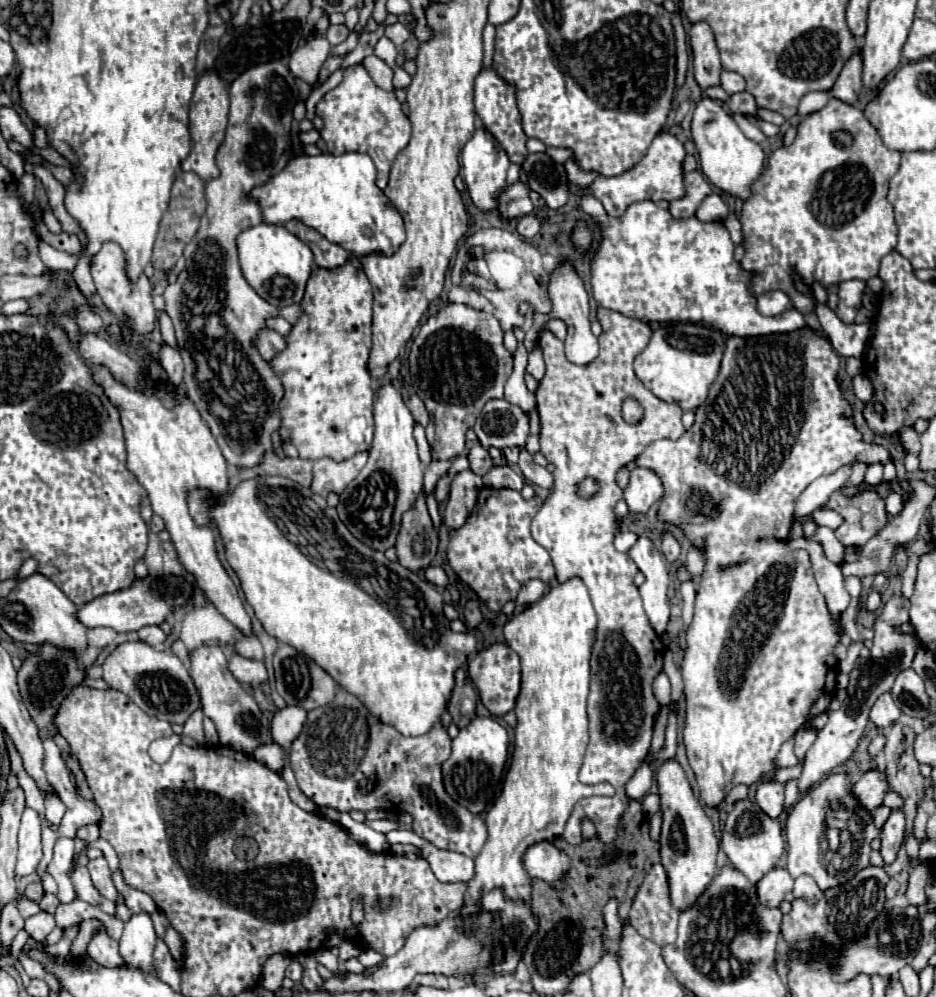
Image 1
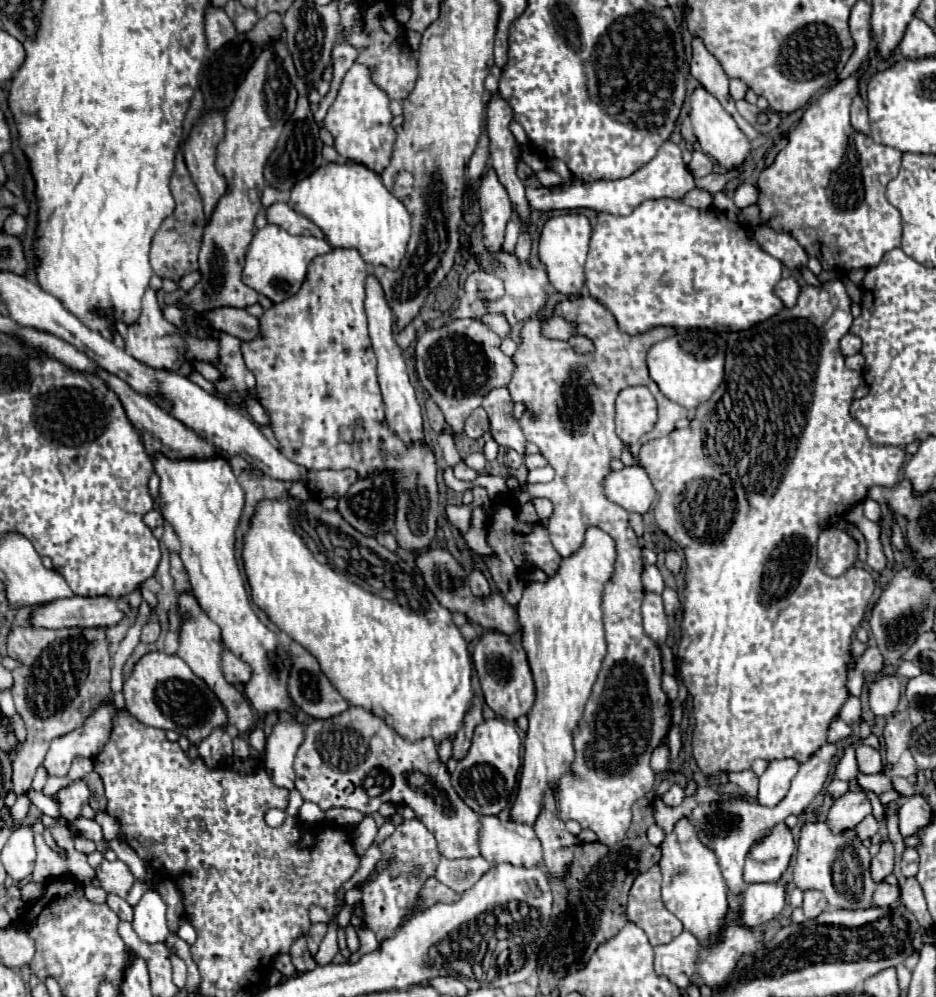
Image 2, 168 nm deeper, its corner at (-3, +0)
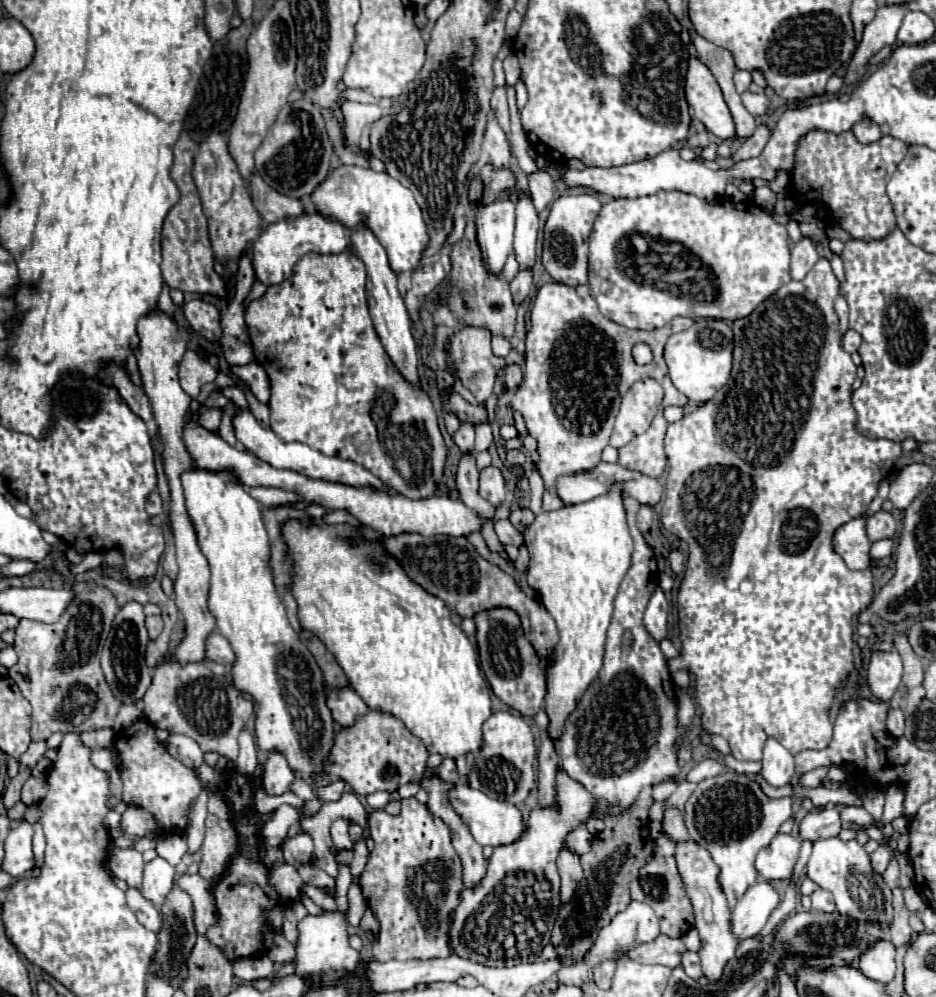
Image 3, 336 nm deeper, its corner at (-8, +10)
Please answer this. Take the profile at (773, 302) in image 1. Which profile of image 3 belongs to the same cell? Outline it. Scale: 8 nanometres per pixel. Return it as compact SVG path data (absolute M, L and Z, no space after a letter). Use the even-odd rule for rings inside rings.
M802 237L794 247L792 247L792 265L790 265L790 275L794 281L800 281L806 277L806 273L814 267L814 263L820 259L818 245L810 237Z

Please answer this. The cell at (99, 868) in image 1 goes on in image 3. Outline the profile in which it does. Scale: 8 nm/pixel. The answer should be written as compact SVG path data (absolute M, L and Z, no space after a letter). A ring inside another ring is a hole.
M112 849L106 859L106 869L118 877L124 879L130 887L140 889L142 887L142 871L144 861L142 853L136 849Z

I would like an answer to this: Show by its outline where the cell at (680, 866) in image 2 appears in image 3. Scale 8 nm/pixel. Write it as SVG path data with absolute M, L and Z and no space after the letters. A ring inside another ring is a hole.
M692 841L686 845L676 845L676 861L678 871L682 873L682 879L686 883L686 891L690 893L690 901L696 915L696 929L700 933L700 959L702 959L702 973L710 981L718 981L722 977L722 971L726 963L734 957L734 951L738 947L738 941L730 929L730 909L726 905L726 897L718 885L718 867L714 861L710 861L710 853L706 853L700 845L694 845Z

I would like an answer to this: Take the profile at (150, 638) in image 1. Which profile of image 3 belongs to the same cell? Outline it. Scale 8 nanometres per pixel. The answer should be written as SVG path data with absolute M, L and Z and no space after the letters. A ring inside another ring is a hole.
M160 615L146 617L146 629L148 629L150 637L152 637L152 639L156 639L156 637L162 633L162 617L160 617Z

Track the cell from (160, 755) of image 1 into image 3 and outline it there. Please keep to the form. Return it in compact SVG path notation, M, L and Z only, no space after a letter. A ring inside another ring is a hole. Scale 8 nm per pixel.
M170 735L166 739L166 751L192 769L198 769L204 763L204 753L200 751L198 743L186 735Z

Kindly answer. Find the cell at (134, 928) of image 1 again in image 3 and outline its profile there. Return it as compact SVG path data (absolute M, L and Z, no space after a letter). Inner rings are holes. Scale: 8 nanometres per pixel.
M156 857L146 863L144 867L144 885L142 893L144 897L150 897L150 901L160 909L162 901L170 893L174 885L174 873L176 869L162 857Z

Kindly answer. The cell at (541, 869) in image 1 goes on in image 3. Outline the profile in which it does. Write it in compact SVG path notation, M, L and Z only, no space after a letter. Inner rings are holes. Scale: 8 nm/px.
M468 783L452 785L452 789L448 791L448 799L452 809L460 815L460 819L480 845L492 845L492 847L508 845L510 841L514 841L514 837L518 837L518 833L522 833L522 829L526 829L522 811L516 805L510 805L508 801L490 799L486 793L472 789Z

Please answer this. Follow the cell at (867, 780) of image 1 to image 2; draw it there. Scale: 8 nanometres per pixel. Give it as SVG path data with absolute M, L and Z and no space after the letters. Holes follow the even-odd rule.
M847 791L845 795L837 797L833 807L829 809L827 823L833 831L843 831L857 827L867 815L871 815L871 801L863 791Z

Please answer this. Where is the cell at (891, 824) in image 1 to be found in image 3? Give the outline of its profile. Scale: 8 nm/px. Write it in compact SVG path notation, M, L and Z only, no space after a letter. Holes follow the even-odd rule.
M880 845L880 847L870 855L870 863L872 863L874 871L882 875L882 873L886 871L888 863L890 863L890 849L888 849L886 845Z

